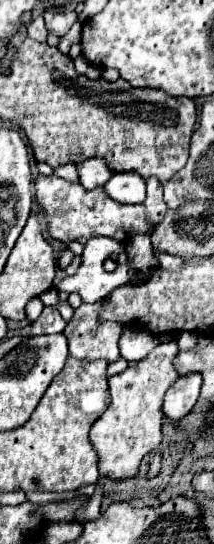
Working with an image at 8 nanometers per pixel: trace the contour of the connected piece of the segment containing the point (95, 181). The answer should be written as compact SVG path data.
M92 157L92 159L86 159L86 161L78 163L76 169L78 169L80 183L86 189L94 189L98 185L106 185L108 179L114 175L114 171L106 165L106 161L98 159L98 157Z

